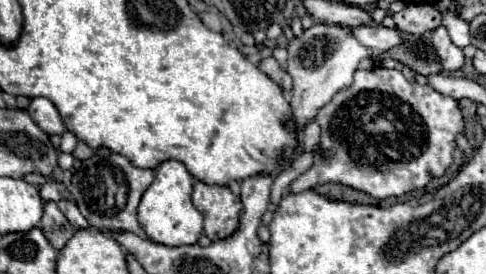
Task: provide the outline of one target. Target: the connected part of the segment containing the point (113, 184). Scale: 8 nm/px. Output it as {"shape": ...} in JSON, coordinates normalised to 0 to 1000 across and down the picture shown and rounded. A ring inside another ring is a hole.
{"shape":[[[226,562],[222,577],[189,569],[165,591],[165,613],[152,620],[148,642],[148,693],[156,752],[165,759],[169,788],[181,818],[206,847],[276,847],[288,869],[300,869],[300,847],[288,832],[280,803],[280,759],[296,708],[296,693],[317,664],[317,620],[280,613],[263,577],[251,562]],[[251,701],[251,737],[239,723]]]}

